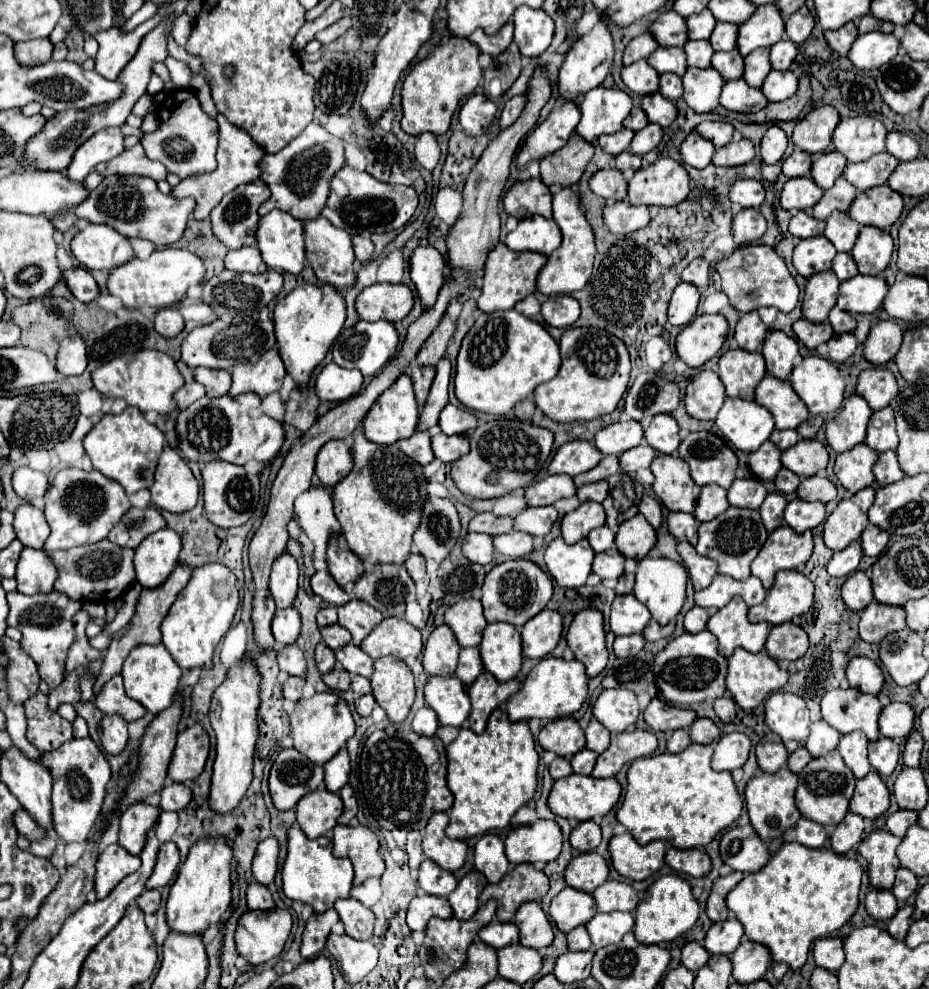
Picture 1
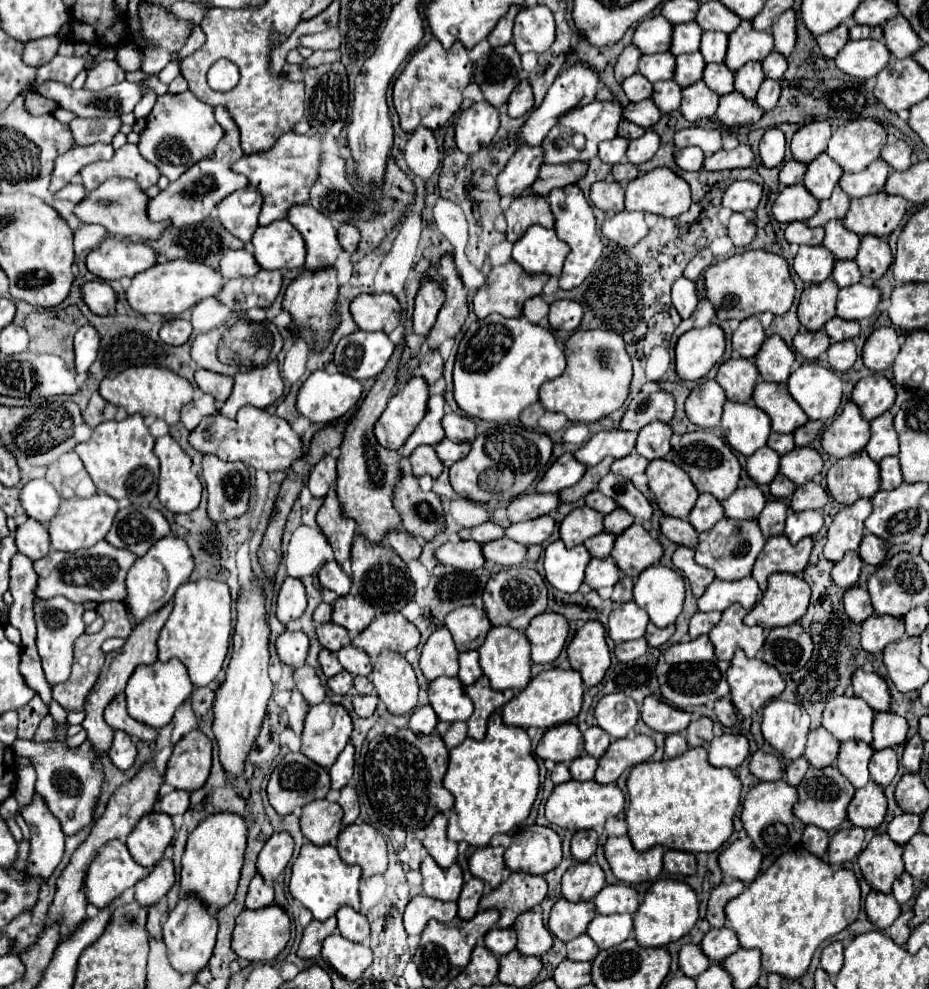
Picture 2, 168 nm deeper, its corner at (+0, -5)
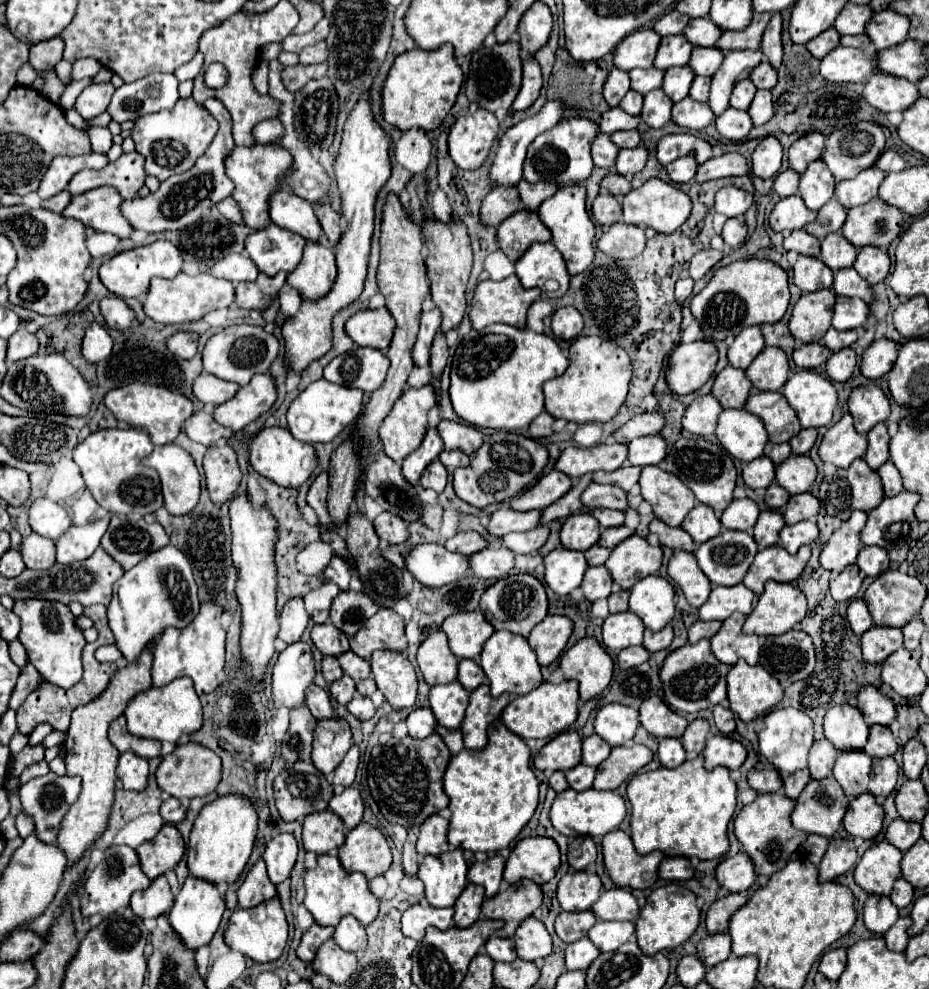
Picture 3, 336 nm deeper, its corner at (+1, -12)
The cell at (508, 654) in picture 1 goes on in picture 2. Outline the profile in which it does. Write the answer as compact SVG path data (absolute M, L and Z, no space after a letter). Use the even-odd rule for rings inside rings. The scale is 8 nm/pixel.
M508 625L504 627L492 627L482 643L482 647L478 649L480 653L480 665L482 665L482 671L484 675L490 679L490 685L492 689L524 689L532 675L530 675L530 667L532 667L532 661L530 661L530 643L524 635L524 631L520 629L512 629Z

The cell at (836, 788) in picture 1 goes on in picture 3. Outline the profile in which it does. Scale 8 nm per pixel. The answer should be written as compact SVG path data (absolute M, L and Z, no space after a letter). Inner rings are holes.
M833 776L823 780L809 780L797 798L791 820L797 830L829 838L839 830L847 806L849 798Z

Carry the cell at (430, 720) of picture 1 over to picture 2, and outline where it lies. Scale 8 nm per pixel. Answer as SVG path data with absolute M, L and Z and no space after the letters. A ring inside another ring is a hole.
M430 705L416 707L410 715L410 729L414 733L420 733L420 735L432 733L436 729L436 723L438 723L438 717Z

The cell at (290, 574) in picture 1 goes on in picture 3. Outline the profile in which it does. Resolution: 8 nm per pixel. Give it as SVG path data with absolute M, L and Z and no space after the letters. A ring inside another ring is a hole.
M291 598L281 614L279 614L279 624L281 624L281 630L279 630L279 638L285 642L285 644L293 644L301 638L305 626L309 622L309 614L303 606L303 598Z

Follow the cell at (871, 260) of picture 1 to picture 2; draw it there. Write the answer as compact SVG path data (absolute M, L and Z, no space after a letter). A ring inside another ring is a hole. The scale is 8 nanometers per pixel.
M864 237L856 255L856 263L862 271L862 277L872 279L872 281L880 279L892 263L888 241L880 237Z

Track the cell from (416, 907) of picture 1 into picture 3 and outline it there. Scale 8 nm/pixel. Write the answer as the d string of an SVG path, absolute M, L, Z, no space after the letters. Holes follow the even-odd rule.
M413 904L403 912L401 924L403 934L413 940L423 940L425 928L435 926L439 930L447 930L453 920L453 908L433 908L427 904Z

